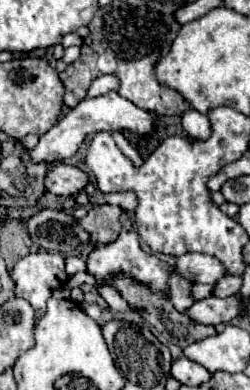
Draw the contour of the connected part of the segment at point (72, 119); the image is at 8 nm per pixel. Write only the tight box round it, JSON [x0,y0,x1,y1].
[30,92,154,162]

